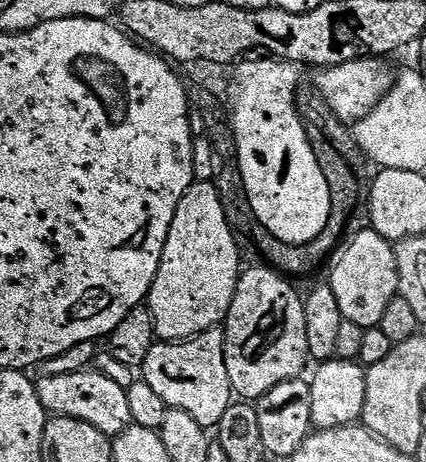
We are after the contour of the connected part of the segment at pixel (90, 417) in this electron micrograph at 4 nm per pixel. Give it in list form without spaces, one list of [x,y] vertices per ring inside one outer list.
[[[77,370],[74,374],[57,374],[54,378],[38,381],[36,388],[39,400],[50,415],[77,418],[110,436],[124,435],[130,429],[132,416],[128,403],[128,389],[97,370]]]

